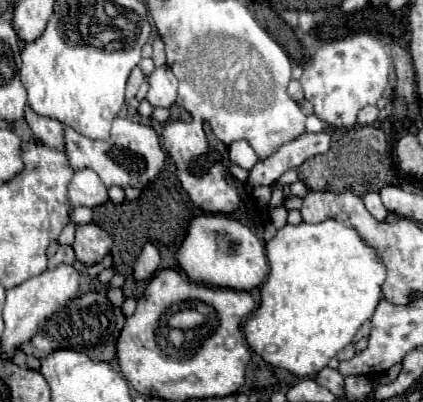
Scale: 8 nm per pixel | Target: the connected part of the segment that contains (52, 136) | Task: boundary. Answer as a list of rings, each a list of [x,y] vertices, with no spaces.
[[[25,106],[25,120],[31,126],[33,134],[49,148],[63,150],[63,124],[59,120],[39,116],[31,110],[31,106]]]

